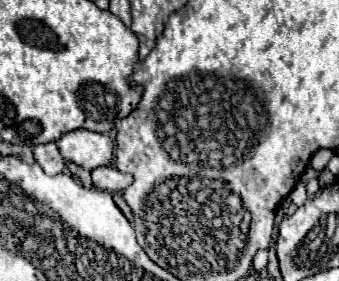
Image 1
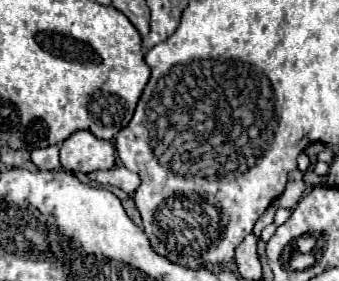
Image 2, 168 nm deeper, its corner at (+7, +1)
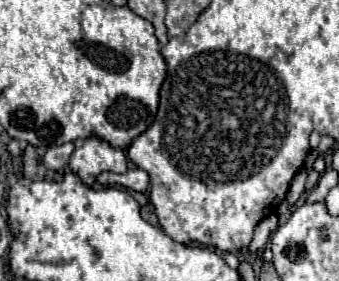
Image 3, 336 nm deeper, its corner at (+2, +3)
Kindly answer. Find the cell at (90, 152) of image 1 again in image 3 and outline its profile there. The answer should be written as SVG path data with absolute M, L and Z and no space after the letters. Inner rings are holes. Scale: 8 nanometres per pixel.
M88 137L76 145L74 153L70 155L70 169L86 185L92 185L96 181L96 175L102 171L124 173L128 169L126 153L118 147L112 147L100 137Z

